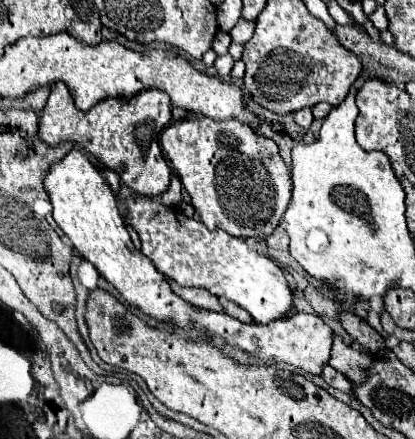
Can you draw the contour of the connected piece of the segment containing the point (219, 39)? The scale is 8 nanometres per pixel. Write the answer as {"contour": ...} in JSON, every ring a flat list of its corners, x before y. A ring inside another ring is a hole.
{"contour":[[218,31,218,35,214,37,214,43,212,43,214,53,216,53,216,55,228,53,228,45,230,45,230,35,224,33,224,31]]}

